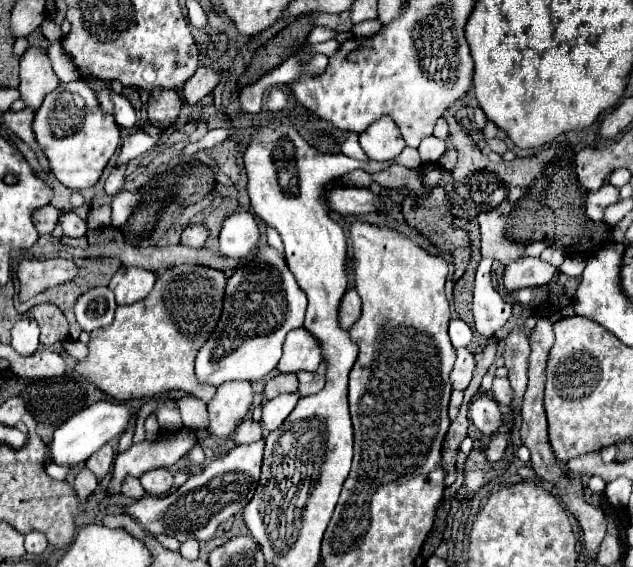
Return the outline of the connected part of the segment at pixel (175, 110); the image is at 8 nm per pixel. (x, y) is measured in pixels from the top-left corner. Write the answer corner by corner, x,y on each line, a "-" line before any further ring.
154,90
148,100
148,120
152,126
172,126
180,114
182,98
176,90

